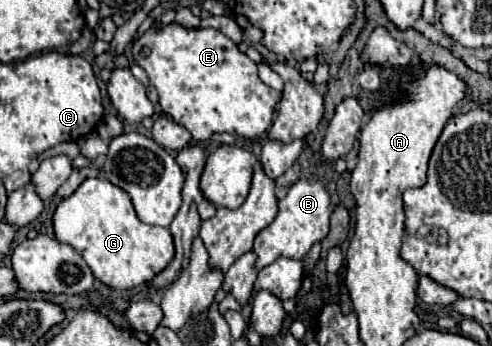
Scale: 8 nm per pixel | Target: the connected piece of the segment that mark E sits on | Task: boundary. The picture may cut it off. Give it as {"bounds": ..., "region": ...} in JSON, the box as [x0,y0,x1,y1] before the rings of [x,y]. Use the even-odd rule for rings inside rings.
{"bounds":[132,24,280,142],"region":[[[154,24],[142,38],[134,42],[132,54],[134,54],[134,60],[146,70],[150,84],[158,90],[162,110],[170,114],[174,122],[188,128],[194,142],[206,142],[220,132],[228,132],[228,134],[236,134],[244,138],[258,138],[271,126],[274,106],[280,100],[278,92],[266,86],[258,78],[256,64],[246,54],[242,54],[238,46],[230,38],[226,38],[220,30],[214,30],[214,28],[188,30],[178,24],[168,24],[168,26]],[[144,46],[150,48],[148,56],[140,56]]]}

